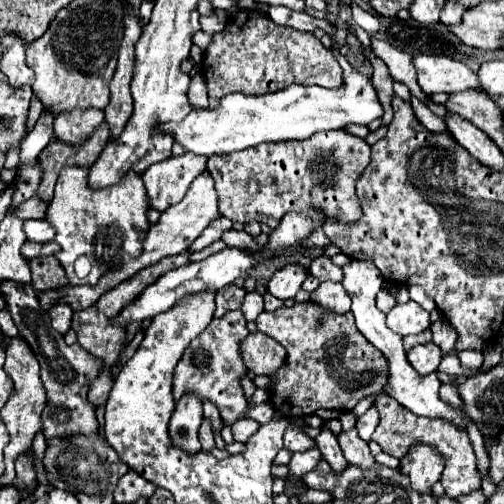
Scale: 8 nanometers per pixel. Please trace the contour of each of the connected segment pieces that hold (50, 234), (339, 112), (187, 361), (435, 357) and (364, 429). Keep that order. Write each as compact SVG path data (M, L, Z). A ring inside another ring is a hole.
M46 219L24 221L24 233L28 235L30 241L36 241L36 243L48 243L54 239L54 227Z
M346 59L342 61L342 69L344 75L340 89L290 85L284 91L258 97L232 93L224 97L216 105L216 109L192 109L192 113L184 121L166 125L166 129L170 129L170 133L174 133L174 141L186 147L190 153L212 157L218 153L234 153L270 141L306 139L318 131L344 129L350 123L368 125L370 121L380 119L384 115L384 109L378 101L372 81L356 71Z
M240 309L230 311L220 319L212 319L210 325L200 333L200 337L194 339L186 347L182 359L176 365L176 371L174 371L176 401L178 401L178 397L182 397L182 393L192 391L198 395L198 399L208 399L208 401L216 403L224 423L228 423L228 425L246 417L254 419L261 425L270 421L275 410L268 403L262 403L249 410L244 391L238 381L246 371L246 365L242 363L240 353L238 353L238 345L240 345L242 337L246 337L246 333L248 333L246 319L242 317Z
M430 341L430 343L424 343L424 345L416 345L412 347L408 353L408 363L416 369L416 373L420 375L428 375L428 373L434 373L440 365L440 357L442 357L442 351Z
M374 407L368 409L368 411L366 411L362 417L358 417L358 421L356 421L356 429L358 429L358 433L360 433L360 437L362 437L364 441L370 441L376 425L378 425L378 411L376 411Z

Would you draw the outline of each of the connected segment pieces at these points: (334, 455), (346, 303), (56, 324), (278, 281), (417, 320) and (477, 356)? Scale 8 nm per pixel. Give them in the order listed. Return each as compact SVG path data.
M322 425L322 431L320 431L320 435L318 435L314 441L316 441L316 447L320 449L322 457L328 461L328 465L330 465L336 473L342 471L342 469L346 469L348 461L346 461L344 455L342 455L342 449L340 449L340 445L338 445L336 435L334 435L326 425Z
M320 283L320 287L312 293L312 301L334 313L350 311L350 297L346 297L340 283Z
M56 305L54 309L50 309L50 319L52 319L54 331L60 335L66 335L66 331L70 329L72 309L68 305Z
M286 265L280 271L276 271L272 275L272 279L268 281L266 289L270 295L274 295L276 299L294 299L294 295L300 291L302 281L306 279L306 271L300 265Z
M408 301L408 303L396 303L388 313L386 313L386 325L400 335L412 335L412 333L422 333L424 329L430 327L430 313L424 311L418 303Z
M464 349L458 353L458 359L460 359L461 365L464 367L480 367L484 363L484 357L482 357L482 351L480 349Z

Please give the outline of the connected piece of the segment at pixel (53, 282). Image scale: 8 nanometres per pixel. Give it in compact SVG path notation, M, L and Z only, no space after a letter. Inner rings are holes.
M36 257L30 261L30 269L32 269L32 287L36 291L48 291L68 285L68 277L62 265L58 265L56 257Z

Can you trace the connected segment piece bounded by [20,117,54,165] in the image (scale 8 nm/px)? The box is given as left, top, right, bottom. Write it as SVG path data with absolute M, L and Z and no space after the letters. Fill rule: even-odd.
M40 117L36 127L24 137L22 153L20 153L20 165L34 161L42 153L42 149L50 143L52 135L54 135L52 133L52 123L46 121L46 117Z

